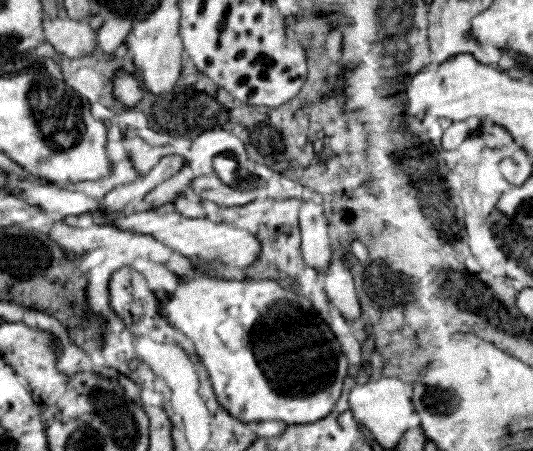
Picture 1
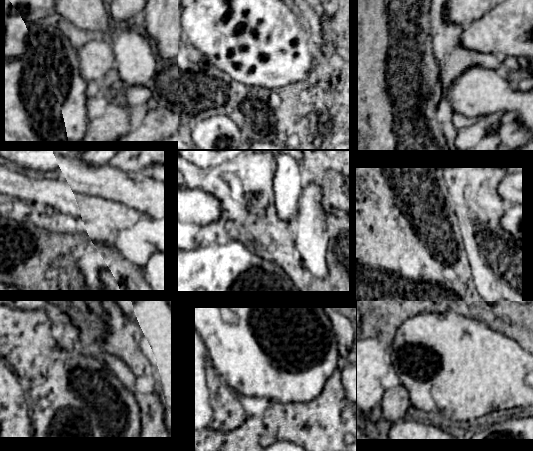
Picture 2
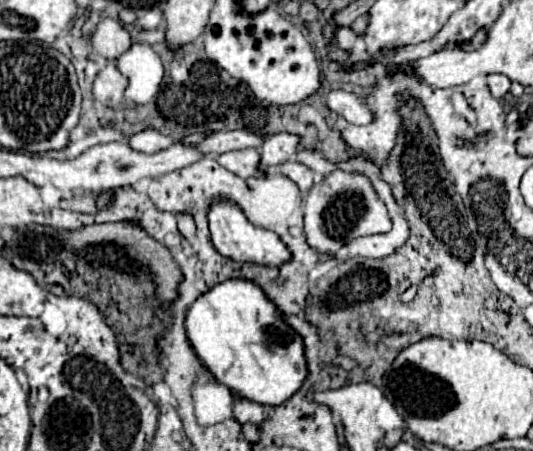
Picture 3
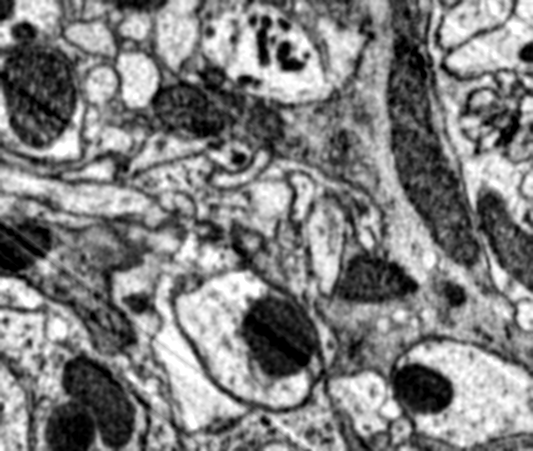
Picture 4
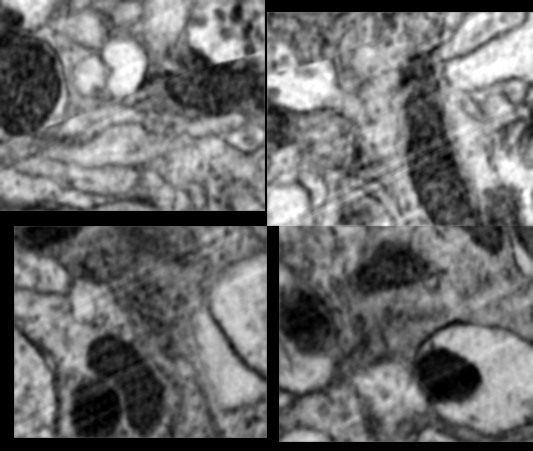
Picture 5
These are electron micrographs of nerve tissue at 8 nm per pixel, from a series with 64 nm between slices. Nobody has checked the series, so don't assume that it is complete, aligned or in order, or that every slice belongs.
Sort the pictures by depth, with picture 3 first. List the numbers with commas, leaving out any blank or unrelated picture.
3, 5, 4, 2, 1

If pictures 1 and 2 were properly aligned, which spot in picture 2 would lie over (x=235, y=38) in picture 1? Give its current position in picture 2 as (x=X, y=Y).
(x=232, y=18)

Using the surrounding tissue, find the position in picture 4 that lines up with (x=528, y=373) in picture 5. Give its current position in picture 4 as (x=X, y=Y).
(x=503, y=388)

